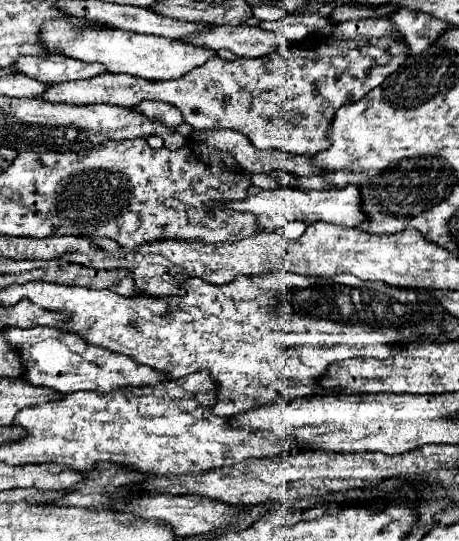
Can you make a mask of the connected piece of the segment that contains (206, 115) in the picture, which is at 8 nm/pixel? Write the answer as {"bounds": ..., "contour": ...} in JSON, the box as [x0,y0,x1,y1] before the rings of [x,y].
{"bounds":[40,18,406,154],"contour":[[[386,18],[336,24],[336,38],[360,40],[335,40],[324,35],[322,40],[306,38],[304,42],[288,44],[262,58],[238,58],[230,62],[214,56],[206,64],[190,70],[186,76],[166,82],[150,82],[130,74],[106,72],[88,80],[50,84],[40,98],[72,106],[134,106],[146,98],[162,100],[180,108],[184,120],[192,128],[230,128],[248,136],[256,148],[314,154],[330,146],[326,130],[334,112],[342,104],[366,96],[364,92],[370,92],[372,84],[382,84],[382,80],[396,72],[406,58],[406,48],[400,42],[398,30]]]}

